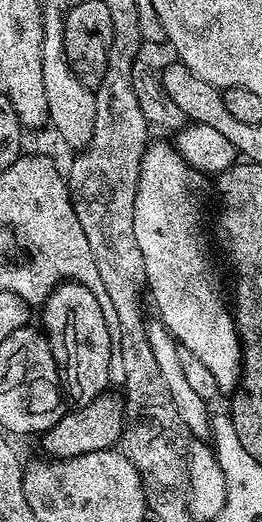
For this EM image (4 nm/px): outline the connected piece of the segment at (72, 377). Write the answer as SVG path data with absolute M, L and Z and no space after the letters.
M63 282L50 289L40 311L41 327L50 341L69 403L71 400L71 405L81 406L103 395L110 380L110 359L113 356L115 359L116 344L108 330L108 322L104 322L104 313L100 310L100 302L96 302L96 294L83 284Z

